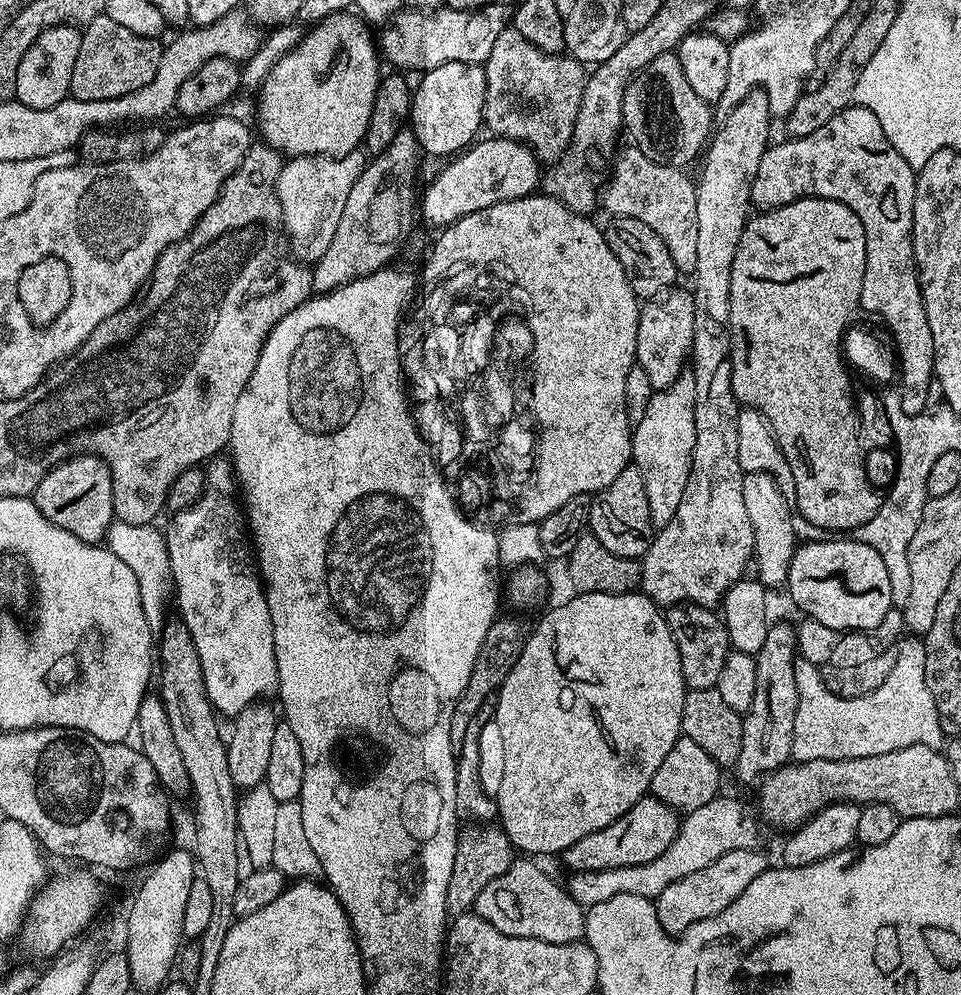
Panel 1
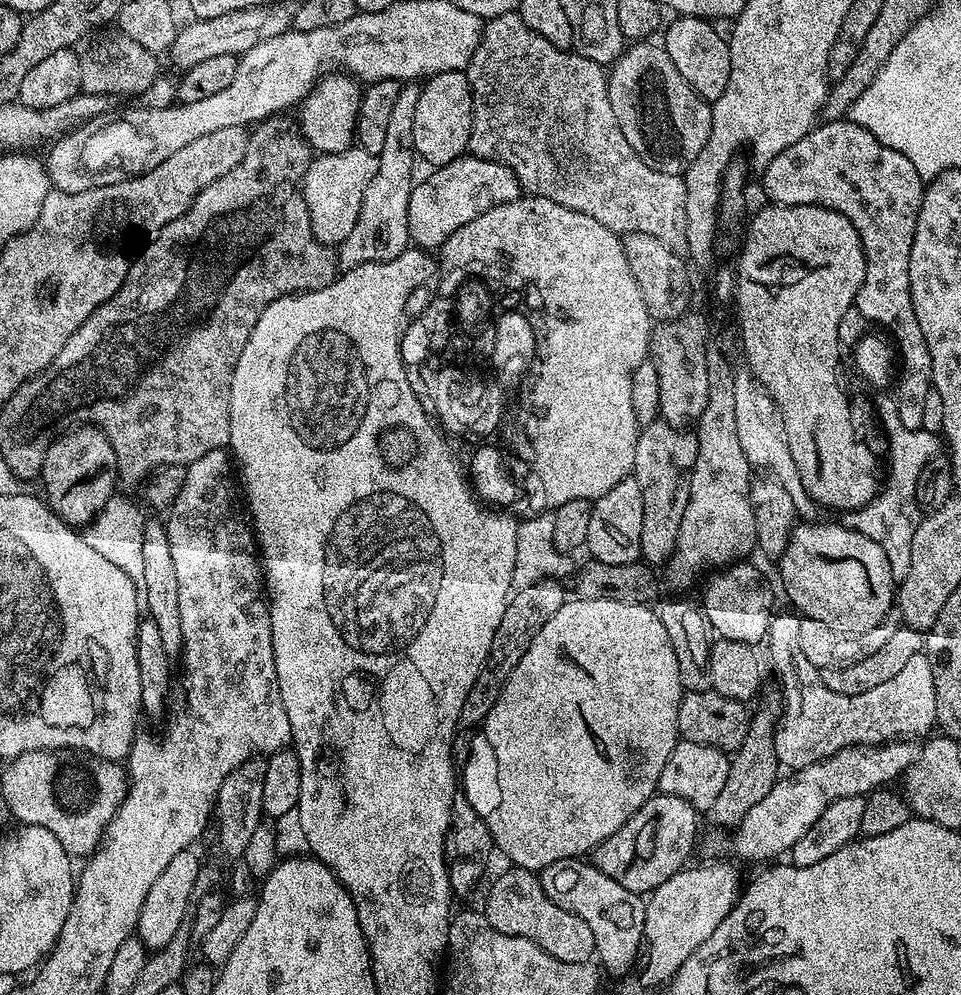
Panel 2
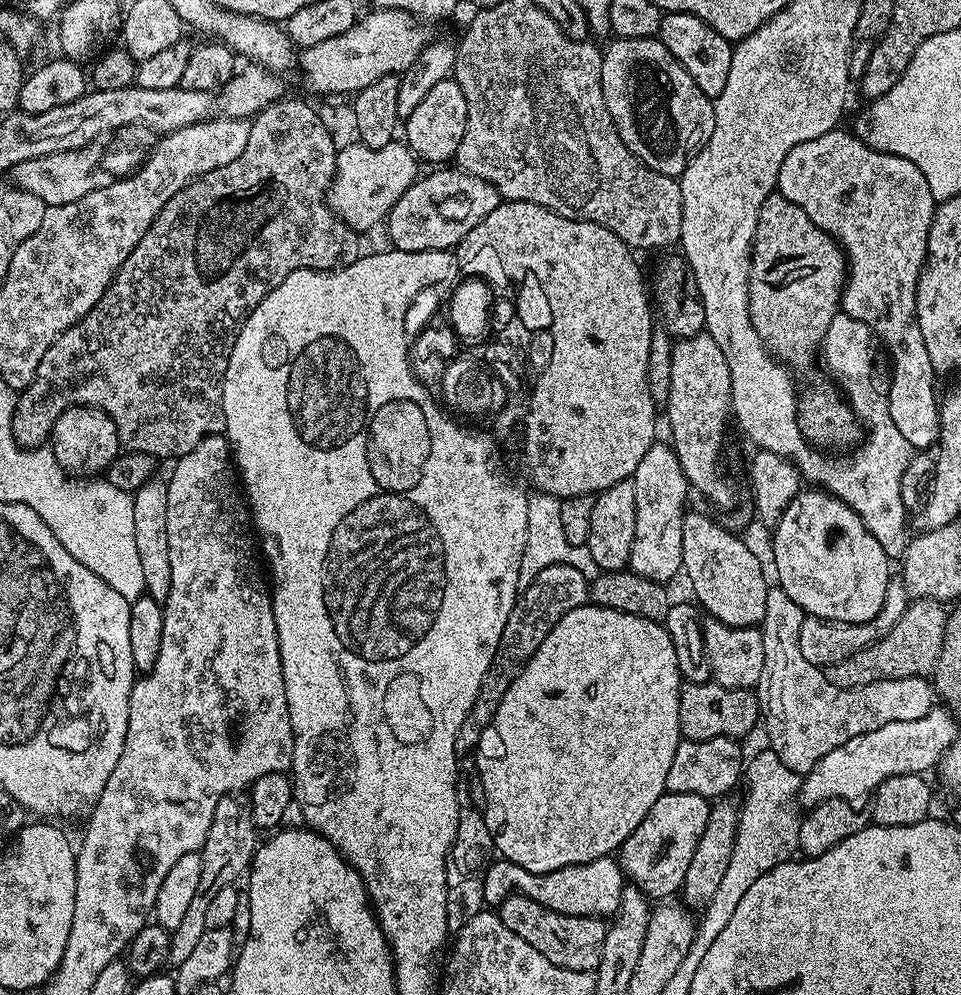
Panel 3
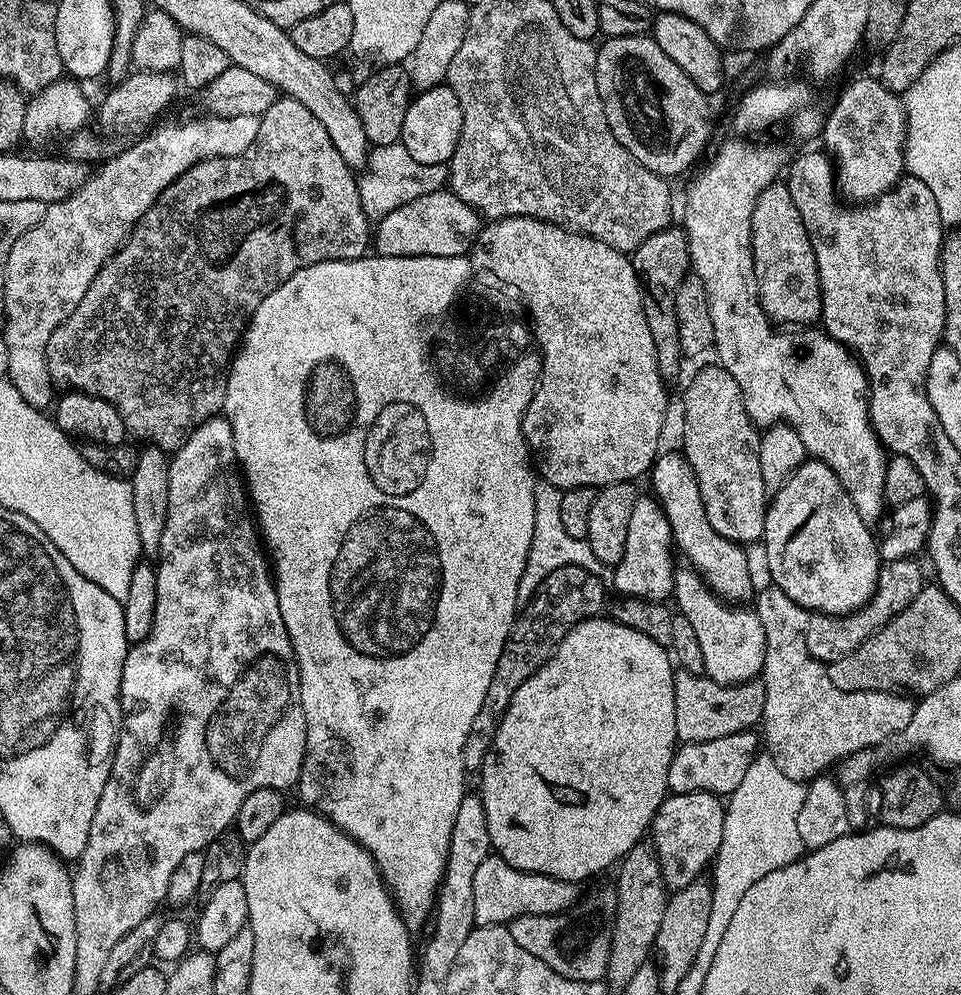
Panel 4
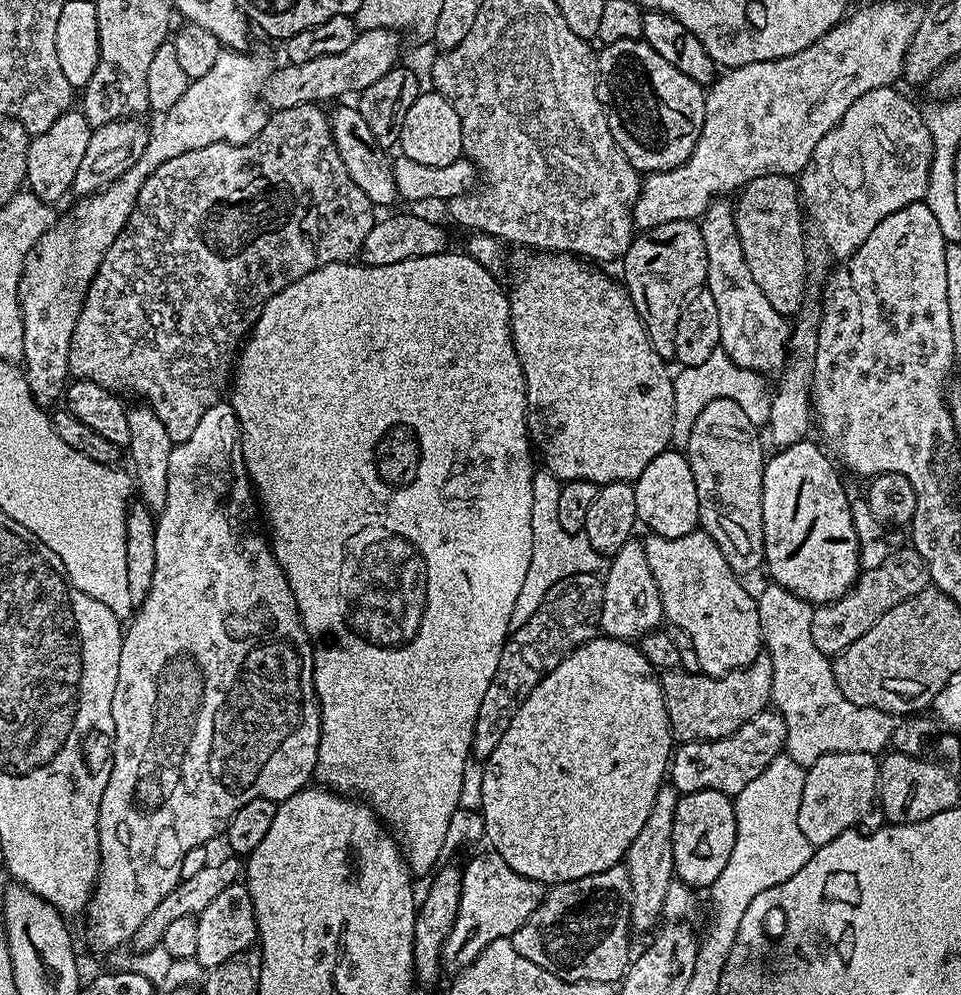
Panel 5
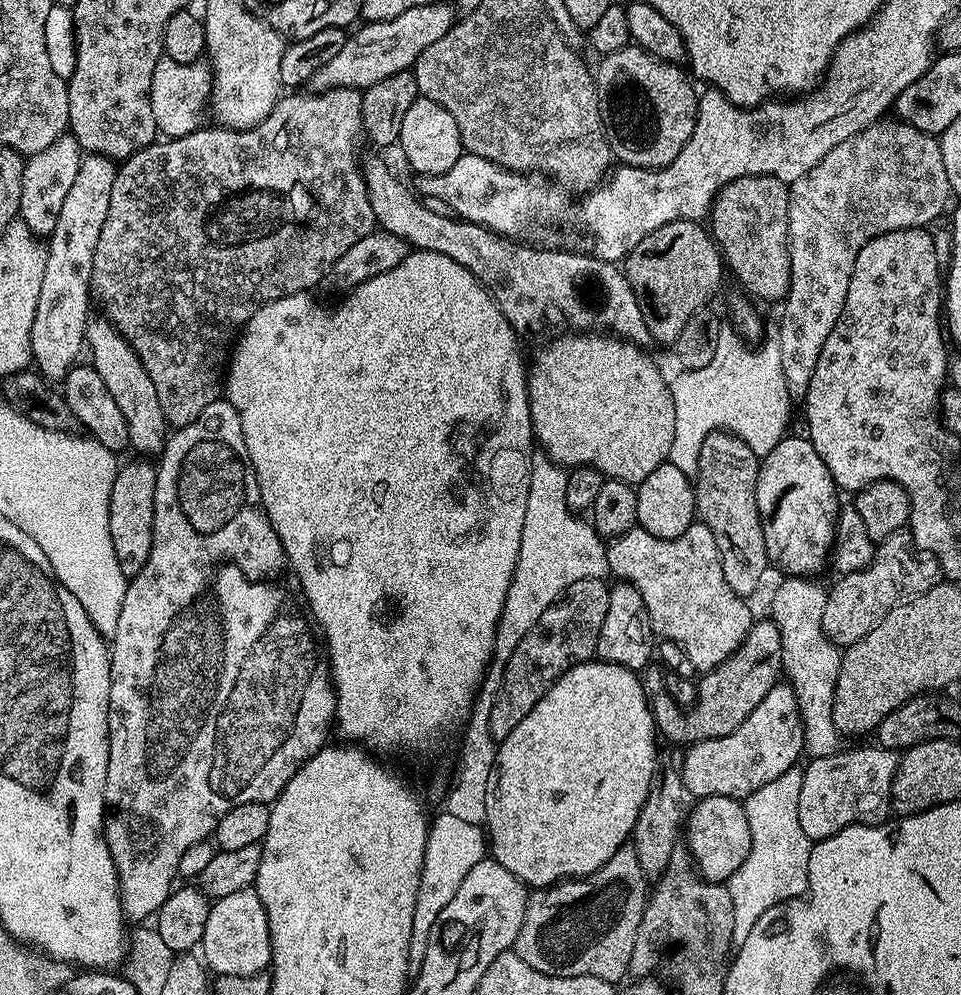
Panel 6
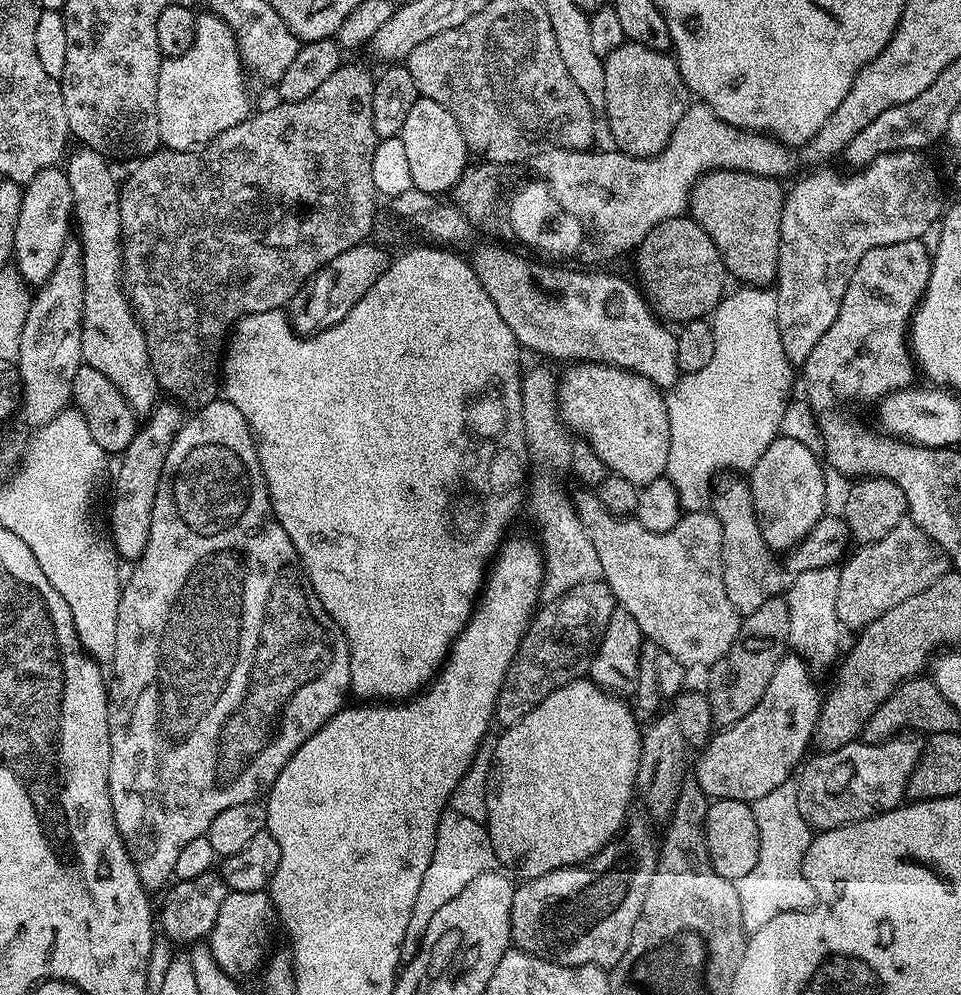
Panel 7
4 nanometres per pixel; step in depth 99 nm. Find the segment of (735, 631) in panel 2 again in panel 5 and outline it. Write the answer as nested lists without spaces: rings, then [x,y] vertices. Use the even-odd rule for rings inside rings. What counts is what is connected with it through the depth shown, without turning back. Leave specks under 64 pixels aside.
[[[669,448],[658,454],[633,483],[637,521],[657,536],[685,536],[699,525],[697,483],[690,470],[687,455],[680,450]]]

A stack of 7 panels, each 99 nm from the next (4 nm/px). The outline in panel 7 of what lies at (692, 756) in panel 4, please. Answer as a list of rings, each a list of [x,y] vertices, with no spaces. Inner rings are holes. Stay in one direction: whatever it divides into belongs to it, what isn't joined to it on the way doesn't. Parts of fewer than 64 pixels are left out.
[[[784,655],[774,678],[770,678],[770,686],[766,686],[766,694],[762,694],[762,702],[746,718],[721,727],[699,749],[694,779],[708,797],[755,802],[793,779],[805,759],[804,751],[813,743],[822,703],[822,692],[816,689],[808,671],[809,665],[799,655]]]

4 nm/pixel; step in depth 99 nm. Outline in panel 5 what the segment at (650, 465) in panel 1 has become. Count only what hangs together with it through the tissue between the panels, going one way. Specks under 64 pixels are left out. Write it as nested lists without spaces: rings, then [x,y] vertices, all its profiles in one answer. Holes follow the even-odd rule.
[[[639,539],[628,540],[626,546],[622,546],[622,550],[608,560],[608,570],[603,573],[602,579],[604,597],[599,631],[603,635],[636,642],[661,627],[664,620],[662,598],[658,582],[654,582],[650,562],[646,562],[646,550]]]

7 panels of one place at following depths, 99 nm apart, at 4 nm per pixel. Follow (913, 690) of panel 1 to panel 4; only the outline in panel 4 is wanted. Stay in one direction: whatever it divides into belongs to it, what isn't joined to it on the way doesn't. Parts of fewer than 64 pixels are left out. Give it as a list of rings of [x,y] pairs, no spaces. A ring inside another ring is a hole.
[[[775,586],[755,593],[754,610],[766,630],[766,658],[762,679],[766,686],[766,710],[762,721],[762,744],[778,762],[786,778],[811,782],[827,773],[832,763],[856,752],[871,749],[890,736],[902,734],[914,718],[916,704],[894,692],[847,692],[830,682],[827,667],[814,659],[806,646],[804,631],[809,611],[798,606],[790,594]]]

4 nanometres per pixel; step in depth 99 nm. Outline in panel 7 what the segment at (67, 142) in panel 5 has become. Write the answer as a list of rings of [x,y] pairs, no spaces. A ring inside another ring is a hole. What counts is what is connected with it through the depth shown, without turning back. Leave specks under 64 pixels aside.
[[[63,167],[43,168],[28,184],[23,185],[24,201],[18,214],[18,226],[14,230],[12,254],[14,267],[25,284],[41,286],[50,278],[58,264],[63,246],[70,234],[72,214],[72,191],[67,171]]]

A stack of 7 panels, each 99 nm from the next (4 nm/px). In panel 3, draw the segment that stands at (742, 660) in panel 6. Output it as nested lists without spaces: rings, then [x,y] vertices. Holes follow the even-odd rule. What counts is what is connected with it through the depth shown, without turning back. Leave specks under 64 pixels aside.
[[[685,683],[680,689],[678,702],[678,722],[680,735],[685,740],[709,740],[710,738],[730,738],[739,741],[740,736],[752,732],[761,723],[759,695],[751,688],[724,688],[721,684]]]

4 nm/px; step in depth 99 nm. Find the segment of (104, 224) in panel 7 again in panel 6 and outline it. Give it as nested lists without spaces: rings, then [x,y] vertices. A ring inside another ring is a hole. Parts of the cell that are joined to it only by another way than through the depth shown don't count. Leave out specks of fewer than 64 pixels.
[[[107,318],[89,319],[84,330],[86,352],[94,370],[98,370],[102,382],[106,382],[106,390],[110,390],[118,410],[122,410],[122,418],[126,418],[126,434],[133,453],[144,458],[156,458],[164,450],[164,441],[170,435],[170,425],[162,410],[162,402],[158,398],[158,390],[154,390],[154,382],[150,382],[150,374],[146,374],[146,366],[138,358],[138,354],[126,342],[126,338],[116,330],[112,321]]]

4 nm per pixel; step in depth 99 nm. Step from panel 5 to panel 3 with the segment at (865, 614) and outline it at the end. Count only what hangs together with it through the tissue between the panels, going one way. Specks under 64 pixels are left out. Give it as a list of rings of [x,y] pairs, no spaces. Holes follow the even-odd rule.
[[[896,578],[889,583],[888,593],[882,602],[882,610],[878,610],[878,614],[870,618],[870,622],[847,624],[805,615],[802,630],[798,630],[798,646],[802,646],[802,658],[806,658],[806,662],[810,662],[815,668],[823,670],[832,664],[842,662],[842,658],[850,658],[850,654],[858,654],[858,650],[866,650],[866,646],[878,642],[878,638],[894,630],[898,618],[906,614],[909,603],[910,597],[903,579]]]

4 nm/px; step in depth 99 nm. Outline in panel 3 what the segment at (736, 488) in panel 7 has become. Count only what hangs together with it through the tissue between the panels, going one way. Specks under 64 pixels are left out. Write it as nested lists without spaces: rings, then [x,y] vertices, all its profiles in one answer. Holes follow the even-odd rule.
[[[704,330],[694,337],[677,339],[672,345],[670,398],[666,405],[668,428],[672,431],[670,447],[676,451],[689,485],[712,503],[728,509],[733,507],[736,494],[724,481],[720,451],[724,448],[724,431],[728,428],[731,407],[730,366],[726,366],[718,342]]]

